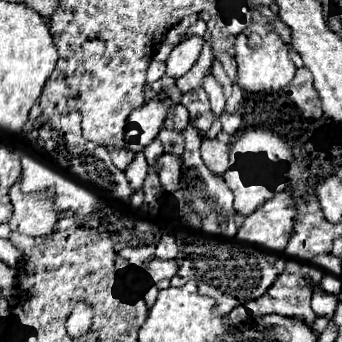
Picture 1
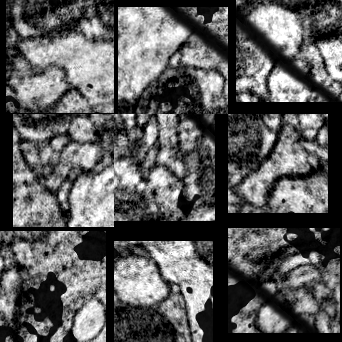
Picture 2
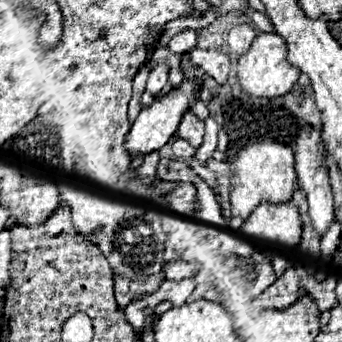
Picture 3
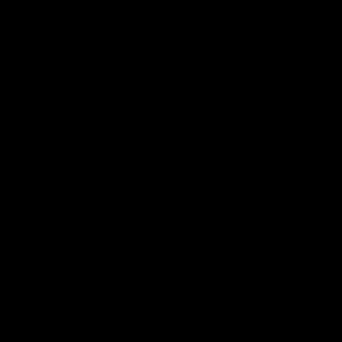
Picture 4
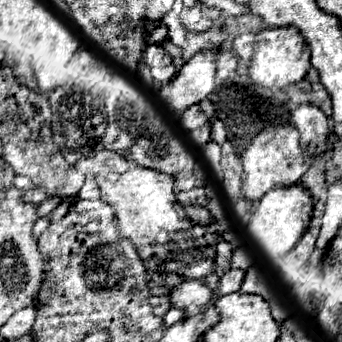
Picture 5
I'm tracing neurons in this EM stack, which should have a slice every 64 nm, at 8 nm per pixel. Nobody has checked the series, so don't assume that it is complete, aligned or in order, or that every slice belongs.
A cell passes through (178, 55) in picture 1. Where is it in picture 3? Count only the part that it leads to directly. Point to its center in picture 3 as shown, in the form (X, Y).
(215, 63)

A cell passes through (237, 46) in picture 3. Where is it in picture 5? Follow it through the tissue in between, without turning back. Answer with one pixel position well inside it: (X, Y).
(243, 46)

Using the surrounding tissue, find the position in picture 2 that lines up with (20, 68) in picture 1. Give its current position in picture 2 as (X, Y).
(150, 34)

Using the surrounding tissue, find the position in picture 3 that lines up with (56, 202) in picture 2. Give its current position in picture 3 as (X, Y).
(140, 336)

